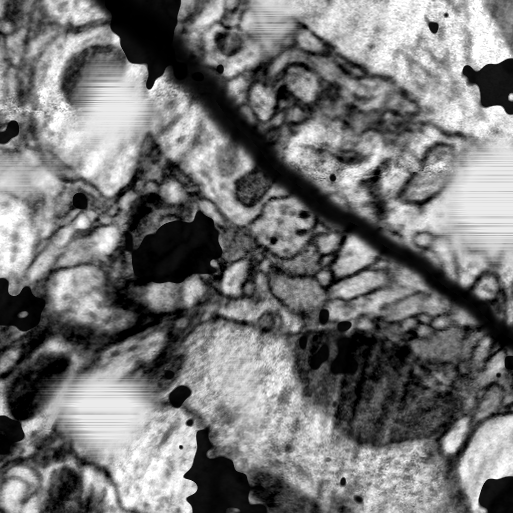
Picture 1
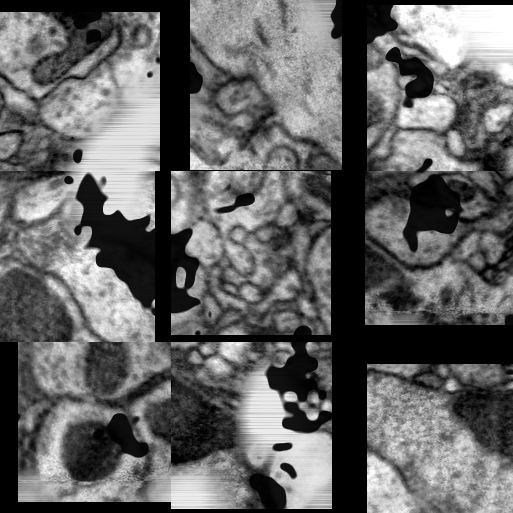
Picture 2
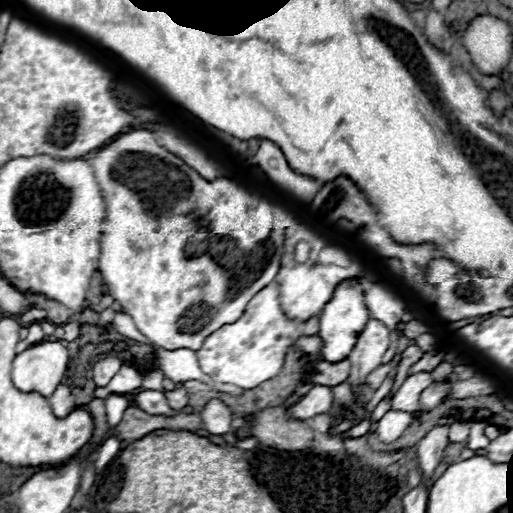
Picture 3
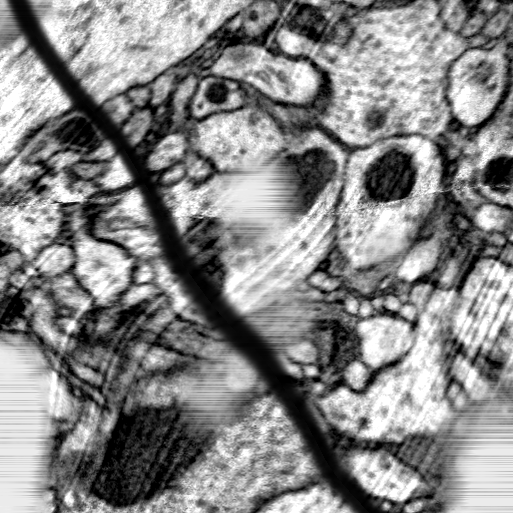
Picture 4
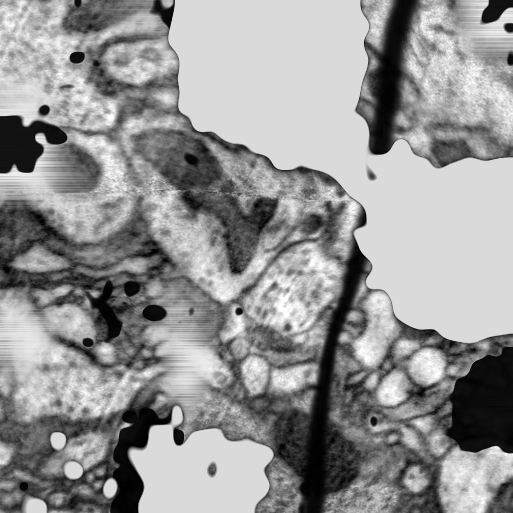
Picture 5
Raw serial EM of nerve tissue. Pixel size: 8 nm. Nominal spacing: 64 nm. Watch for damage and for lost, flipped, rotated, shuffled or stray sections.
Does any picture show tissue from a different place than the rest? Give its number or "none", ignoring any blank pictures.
none

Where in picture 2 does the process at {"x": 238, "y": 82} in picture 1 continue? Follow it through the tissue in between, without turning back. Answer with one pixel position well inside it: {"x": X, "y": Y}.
{"x": 468, "y": 246}

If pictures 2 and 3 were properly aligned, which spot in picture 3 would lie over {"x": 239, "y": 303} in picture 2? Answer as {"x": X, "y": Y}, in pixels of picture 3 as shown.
{"x": 419, "y": 354}

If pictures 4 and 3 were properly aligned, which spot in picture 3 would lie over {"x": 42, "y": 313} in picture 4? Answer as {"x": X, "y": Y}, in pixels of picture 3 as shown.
{"x": 394, "y": 360}

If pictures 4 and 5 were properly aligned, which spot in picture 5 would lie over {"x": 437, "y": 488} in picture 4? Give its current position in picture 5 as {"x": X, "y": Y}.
{"x": 42, "y": 464}

